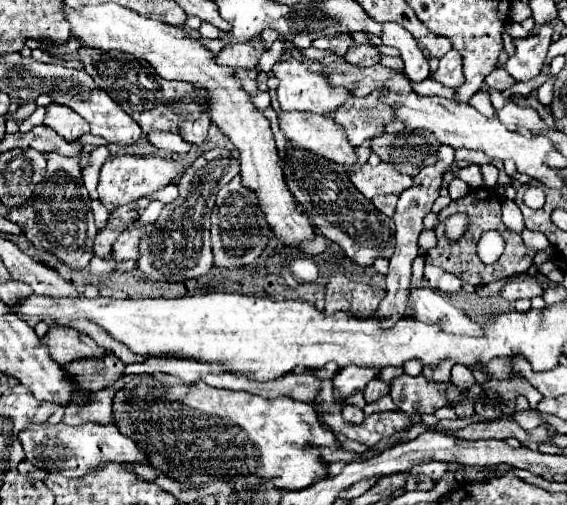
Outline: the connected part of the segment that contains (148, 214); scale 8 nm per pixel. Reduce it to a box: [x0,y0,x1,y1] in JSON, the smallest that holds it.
[139,200,165,224]

